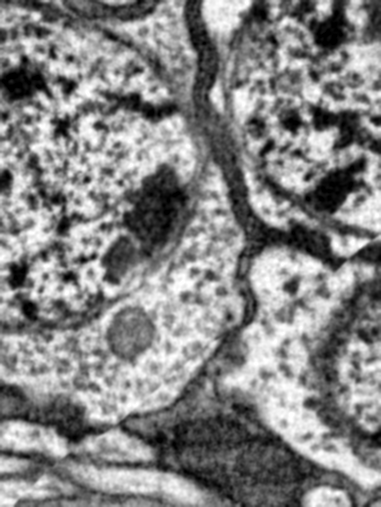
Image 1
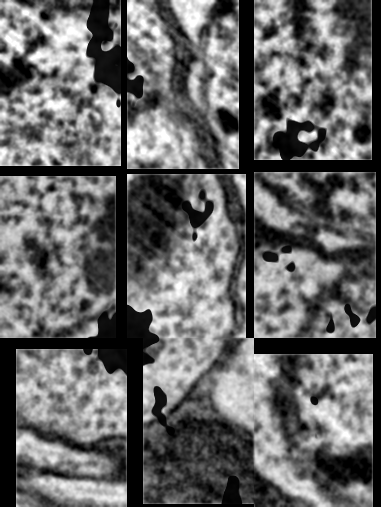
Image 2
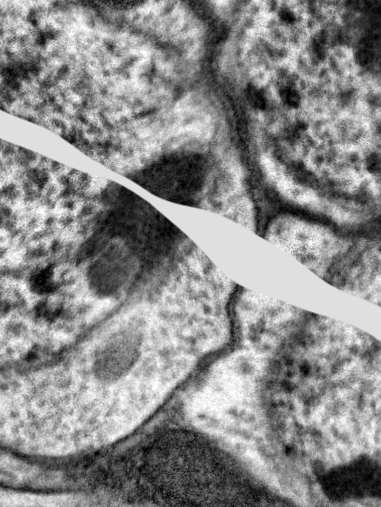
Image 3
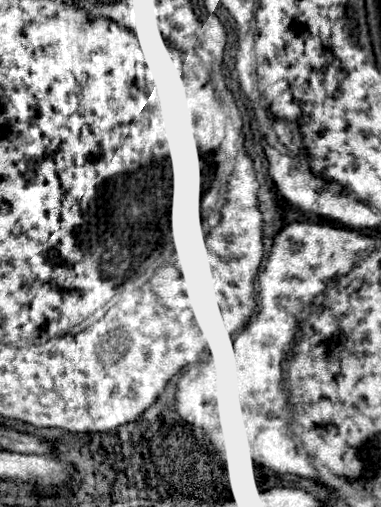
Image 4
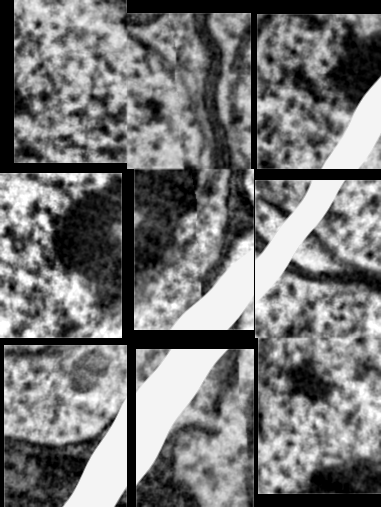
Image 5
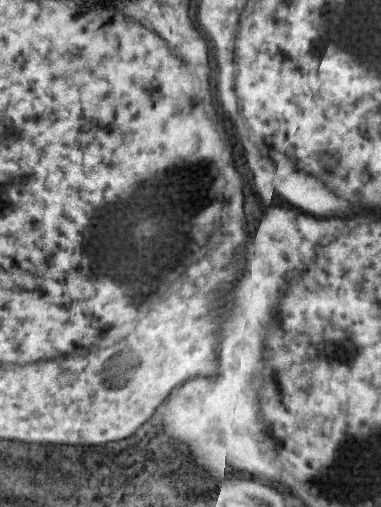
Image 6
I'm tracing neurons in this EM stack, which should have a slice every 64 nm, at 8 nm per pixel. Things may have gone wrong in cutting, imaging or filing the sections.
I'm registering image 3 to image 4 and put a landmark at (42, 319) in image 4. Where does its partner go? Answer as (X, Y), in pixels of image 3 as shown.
(30, 345)

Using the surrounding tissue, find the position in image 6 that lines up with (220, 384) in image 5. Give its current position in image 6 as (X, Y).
(219, 331)

